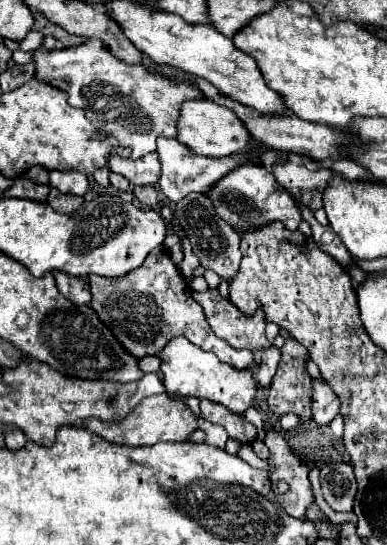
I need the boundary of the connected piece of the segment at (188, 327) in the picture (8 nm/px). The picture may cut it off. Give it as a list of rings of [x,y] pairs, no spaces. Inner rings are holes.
[[[163,245],[155,247],[145,263],[135,271],[117,279],[89,275],[89,285],[93,295],[91,307],[99,315],[101,323],[115,335],[123,349],[137,359],[145,355],[157,355],[157,351],[161,351],[161,347],[165,347],[171,337],[183,335],[199,349],[215,353],[221,361],[233,365],[235,369],[249,369],[253,365],[251,351],[237,351],[213,335],[201,305],[195,303],[191,295],[187,295],[187,283]]]

